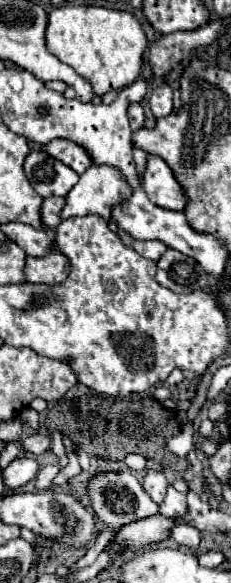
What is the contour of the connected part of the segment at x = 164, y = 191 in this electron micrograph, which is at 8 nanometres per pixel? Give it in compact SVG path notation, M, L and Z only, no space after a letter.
M149 155L143 173L143 189L147 197L159 207L173 211L183 211L185 207L185 197L181 193L181 187L161 157Z

